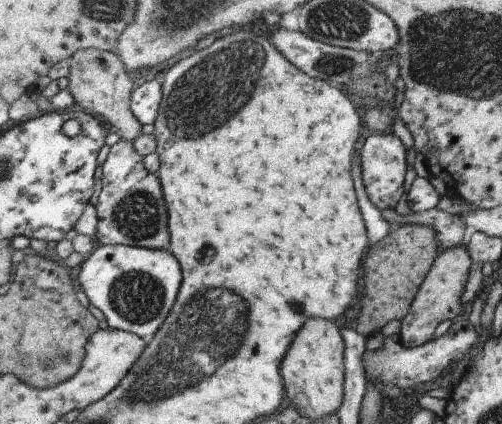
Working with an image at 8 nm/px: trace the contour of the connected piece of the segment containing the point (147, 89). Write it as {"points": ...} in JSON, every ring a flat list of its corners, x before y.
{"points":[[160,77,146,81,135,88,131,95,132,113,140,123,155,124,163,105,163,84]]}

